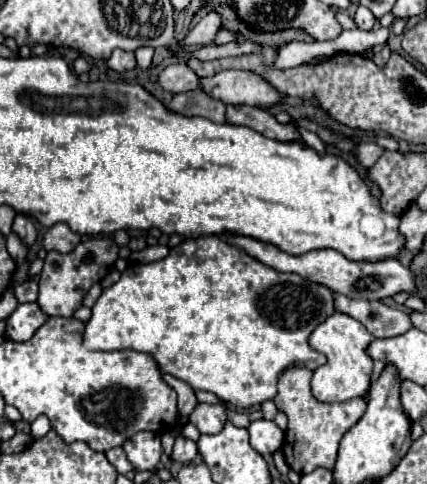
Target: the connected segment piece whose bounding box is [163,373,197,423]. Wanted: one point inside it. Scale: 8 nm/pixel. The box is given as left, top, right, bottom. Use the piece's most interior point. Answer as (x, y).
(186, 402)

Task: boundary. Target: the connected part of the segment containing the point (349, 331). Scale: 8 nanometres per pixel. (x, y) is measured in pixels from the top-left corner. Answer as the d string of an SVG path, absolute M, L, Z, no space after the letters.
M335 311L315 327L315 331L309 337L309 345L327 357L327 363L317 367L311 379L311 391L317 401L347 401L353 397L365 397L369 393L373 359L365 353L365 347L367 343L371 343L371 339L373 335L363 327L363 323L341 311Z

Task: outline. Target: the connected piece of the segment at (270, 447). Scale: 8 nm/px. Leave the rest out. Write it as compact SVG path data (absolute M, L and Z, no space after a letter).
M253 421L247 431L251 437L251 447L261 455L271 455L283 445L283 431L275 425L275 421Z

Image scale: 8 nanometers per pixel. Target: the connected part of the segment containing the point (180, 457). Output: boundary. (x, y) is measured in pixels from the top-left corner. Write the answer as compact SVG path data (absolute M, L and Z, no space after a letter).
M177 437L175 439L175 447L173 447L173 453L171 453L171 459L173 461L179 461L179 463L191 463L197 455L197 443L187 439L187 437Z

